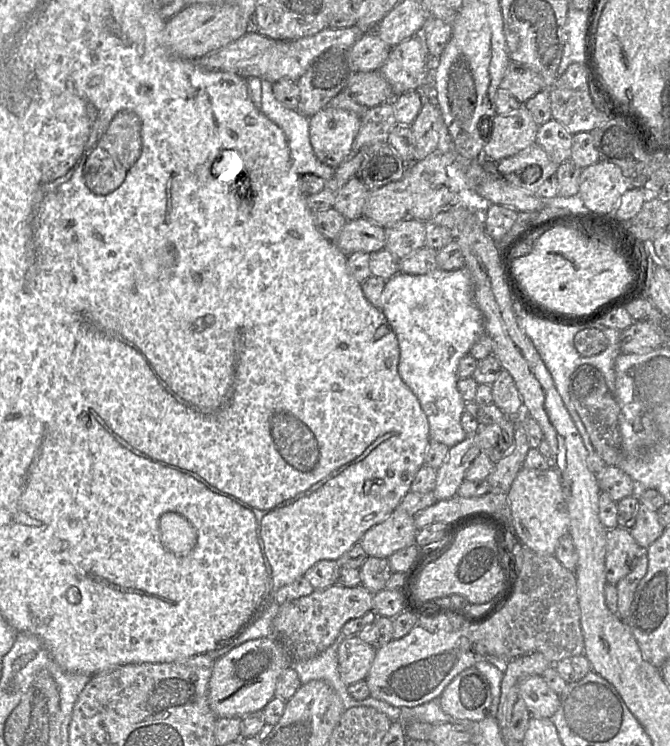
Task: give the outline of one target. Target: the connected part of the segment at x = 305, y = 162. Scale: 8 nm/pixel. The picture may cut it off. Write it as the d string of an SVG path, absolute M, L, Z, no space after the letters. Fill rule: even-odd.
M262 78L260 111L284 132L293 164L300 176L313 174L329 181L335 168L322 163L315 155L309 137L309 118L282 105L273 94L273 83Z

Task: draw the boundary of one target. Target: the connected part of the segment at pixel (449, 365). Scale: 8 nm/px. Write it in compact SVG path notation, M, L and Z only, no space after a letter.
M437 269L422 275L397 273L395 276L385 281L384 289L381 295L381 311L383 312L388 323L395 332L398 340L400 350L400 358L398 363L399 375L405 382L405 384L418 398L420 405L427 416L429 423L430 441L443 443L449 448L451 448L452 446L458 444L467 437L467 434L461 425L461 416L465 411L466 403L457 389L458 363L462 357L469 354L470 348L477 341L477 339L482 334L486 333L483 315L474 301L473 284L468 271L466 269L458 269L453 271L444 271Z

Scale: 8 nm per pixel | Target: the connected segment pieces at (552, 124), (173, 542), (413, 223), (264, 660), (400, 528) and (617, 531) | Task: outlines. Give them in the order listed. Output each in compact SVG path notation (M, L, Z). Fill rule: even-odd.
M550 119L539 126L535 143L544 149L552 161L561 164L571 157L572 136L562 124Z
M166 512L162 514L158 527L163 546L175 555L187 555L197 543L195 527L179 513Z
M406 218L395 226L386 228L385 249L400 260L413 251L425 247L428 226L426 222Z
M274 637L246 641L215 661L209 680L209 705L218 718L238 717L263 710L275 697L276 683L293 659Z
M396 507L385 520L368 529L358 543L368 557L388 558L415 543L418 530L413 515Z
M619 526L607 529L605 557L605 577L607 583L616 585L631 571L635 566L635 559L641 554L641 548L628 529Z

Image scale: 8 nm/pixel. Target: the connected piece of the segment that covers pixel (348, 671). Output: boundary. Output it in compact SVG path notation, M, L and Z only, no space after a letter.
M355 636L345 637L338 647L340 677L347 685L365 680L373 663L376 646Z

